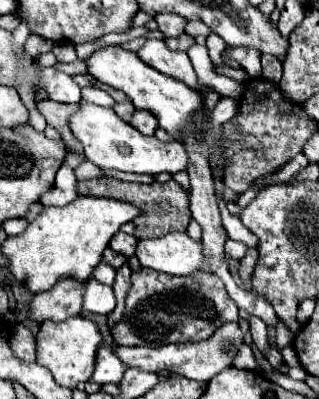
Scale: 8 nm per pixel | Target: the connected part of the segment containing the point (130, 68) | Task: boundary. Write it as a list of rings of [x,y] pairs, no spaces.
[[[109,45],[109,47],[97,49],[87,59],[87,69],[97,81],[123,91],[133,101],[135,109],[145,109],[145,111],[151,111],[153,115],[157,115],[159,125],[175,137],[177,137],[177,129],[187,123],[189,115],[199,113],[199,109],[203,107],[201,93],[195,93],[193,89],[187,89],[183,83],[179,83],[163,73],[157,73],[155,69],[145,65],[137,53],[127,51],[119,45]]]

